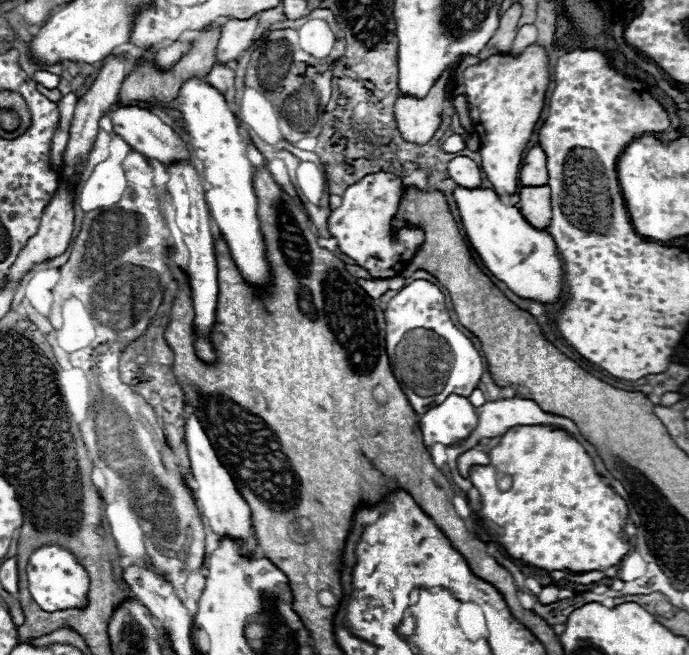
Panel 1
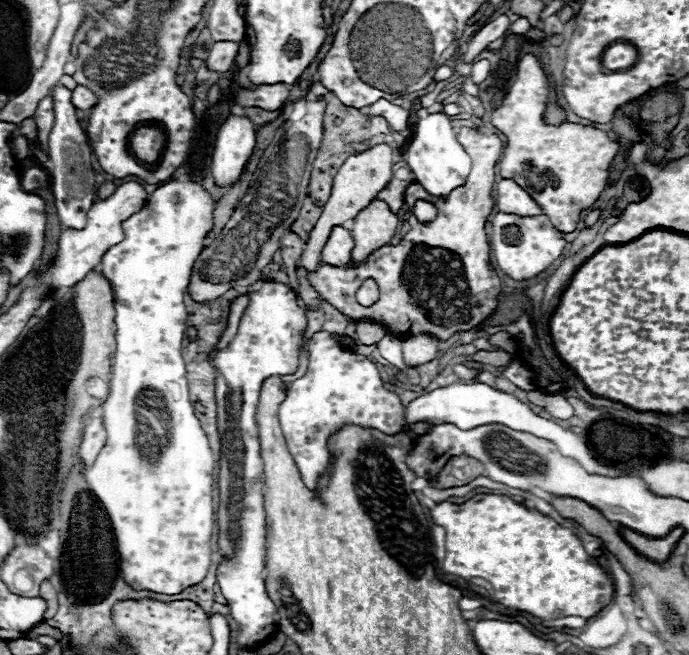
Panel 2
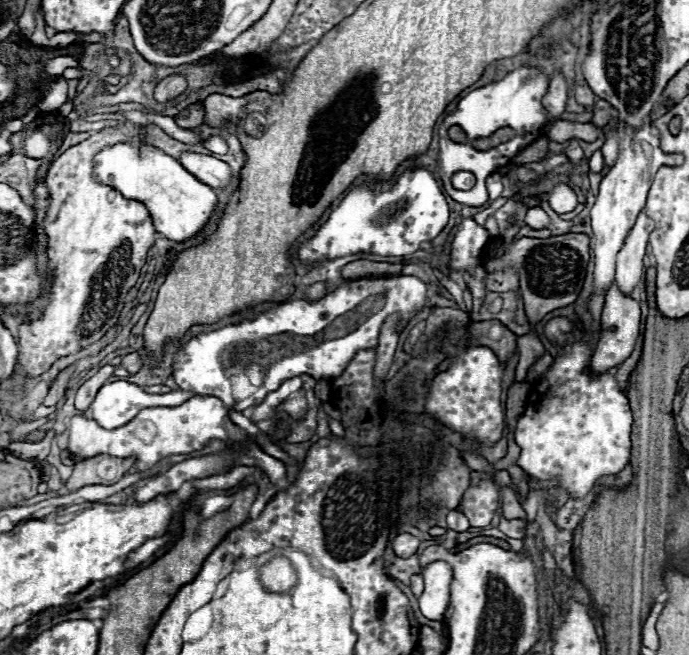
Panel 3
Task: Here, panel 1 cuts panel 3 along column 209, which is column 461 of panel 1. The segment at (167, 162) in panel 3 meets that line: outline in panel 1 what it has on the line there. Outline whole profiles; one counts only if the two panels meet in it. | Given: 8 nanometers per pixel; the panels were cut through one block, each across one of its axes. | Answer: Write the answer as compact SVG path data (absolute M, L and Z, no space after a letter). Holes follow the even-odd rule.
M458 186L452 194L468 234L466 238L478 252L482 264L514 294L544 304L558 302L562 294L562 262L552 236L544 230L532 228L518 208L504 206L490 188Z

